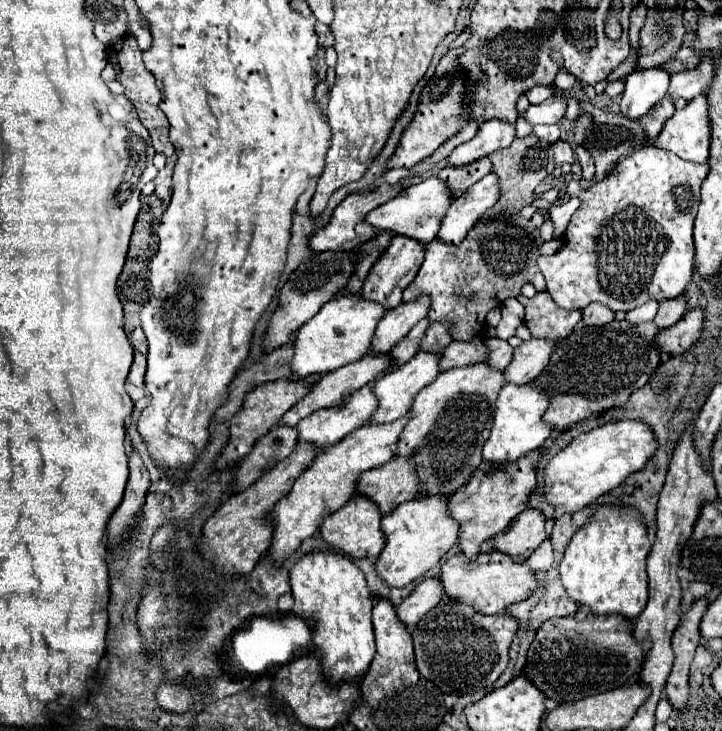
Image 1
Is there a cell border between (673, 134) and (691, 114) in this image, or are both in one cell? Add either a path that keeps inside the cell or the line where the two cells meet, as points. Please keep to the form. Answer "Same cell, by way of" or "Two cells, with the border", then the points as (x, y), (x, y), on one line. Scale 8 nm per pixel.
Same cell, by way of (680, 122)

